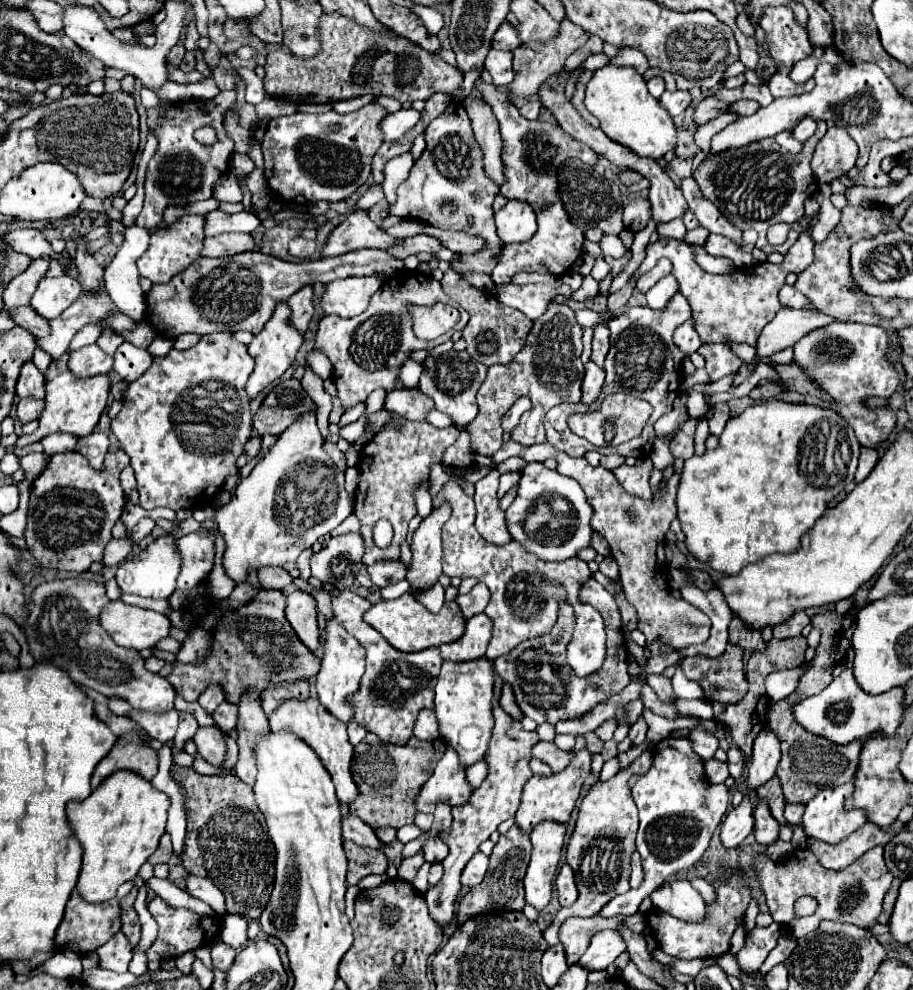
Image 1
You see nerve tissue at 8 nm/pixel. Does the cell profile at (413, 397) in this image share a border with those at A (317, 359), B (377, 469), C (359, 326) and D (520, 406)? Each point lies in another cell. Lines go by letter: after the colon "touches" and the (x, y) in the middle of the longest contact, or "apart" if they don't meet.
A: apart
B: touches (411, 420)
C: touches (396, 388)
D: apart

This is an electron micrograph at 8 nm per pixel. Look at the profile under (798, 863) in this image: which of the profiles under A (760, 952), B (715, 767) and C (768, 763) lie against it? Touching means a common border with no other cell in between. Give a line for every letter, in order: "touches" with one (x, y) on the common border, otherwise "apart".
A: touches (779, 924)
B: apart
C: apart

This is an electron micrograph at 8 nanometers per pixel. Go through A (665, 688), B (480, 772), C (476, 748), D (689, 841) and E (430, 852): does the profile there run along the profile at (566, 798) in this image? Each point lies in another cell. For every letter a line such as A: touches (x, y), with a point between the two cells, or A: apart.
A: apart
B: apart
C: apart
D: apart
E: apart

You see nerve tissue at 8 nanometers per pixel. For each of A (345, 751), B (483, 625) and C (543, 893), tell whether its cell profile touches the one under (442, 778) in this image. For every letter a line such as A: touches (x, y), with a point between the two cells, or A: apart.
A: apart
B: apart
C: apart

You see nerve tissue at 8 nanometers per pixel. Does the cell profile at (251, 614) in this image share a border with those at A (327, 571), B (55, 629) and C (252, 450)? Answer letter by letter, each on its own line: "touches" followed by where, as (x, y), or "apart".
A: apart
B: touches (170, 683)
C: apart

